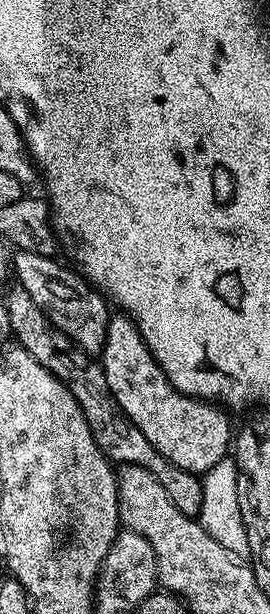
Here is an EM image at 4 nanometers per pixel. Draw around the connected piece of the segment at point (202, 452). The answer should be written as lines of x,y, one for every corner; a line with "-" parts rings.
122,312
116,315
116,318
114,315
107,319
105,344
101,351
101,365
112,398
123,411
123,415
139,429
145,440
149,440
149,444
153,444
153,448
157,448
157,452
161,452
161,456
165,456
165,460
169,460
177,468
185,468
200,476
205,475
219,461
228,457
229,447
233,442
233,425
231,426
230,420
222,414
224,411
218,405
201,398
191,398
173,388
167,373
149,352
135,321

